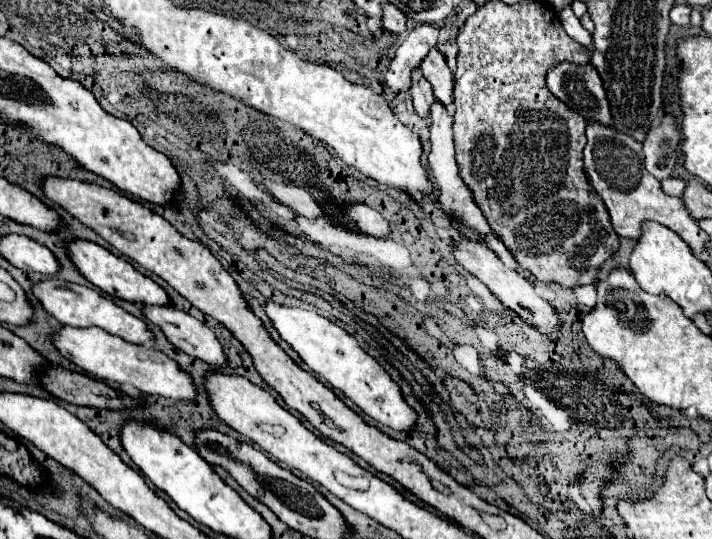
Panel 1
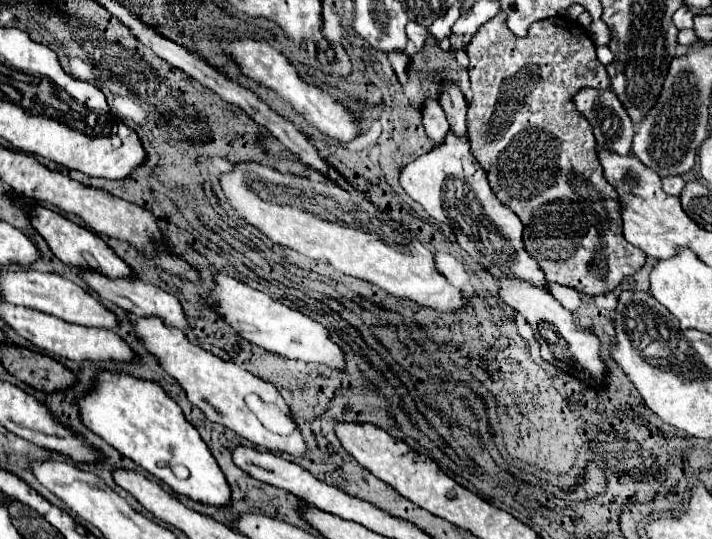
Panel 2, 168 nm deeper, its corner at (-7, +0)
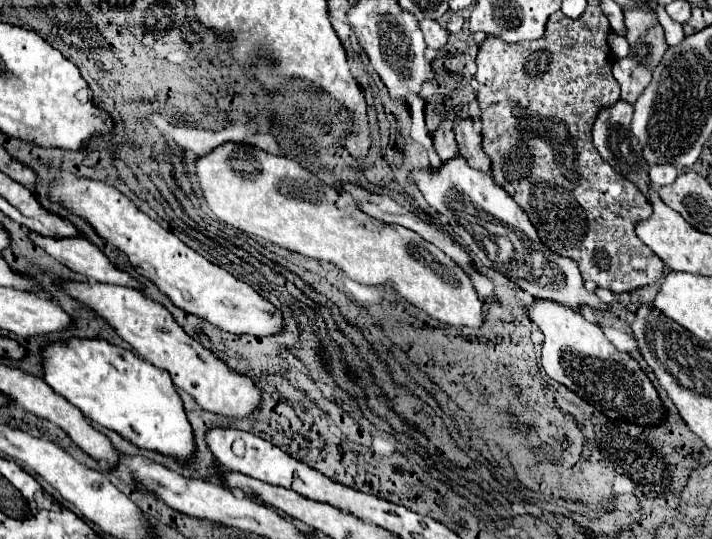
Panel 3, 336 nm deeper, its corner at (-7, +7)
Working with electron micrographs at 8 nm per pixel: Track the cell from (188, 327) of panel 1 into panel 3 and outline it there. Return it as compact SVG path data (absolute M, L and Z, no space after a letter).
M37 233L31 235L31 239L43 247L53 259L67 265L71 271L89 277L97 283L111 283L111 285L125 285L137 291L143 291L143 285L131 277L129 273L117 269L105 253L93 245L91 241L83 237L69 237L69 239L51 239L41 237Z

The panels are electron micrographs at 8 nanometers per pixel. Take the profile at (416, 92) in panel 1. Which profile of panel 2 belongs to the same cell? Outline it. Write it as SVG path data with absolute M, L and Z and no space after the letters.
M429 100L423 108L423 124L425 124L425 132L429 136L429 140L439 146L445 142L445 136L449 132L449 124L445 120L443 108L439 106L437 100Z

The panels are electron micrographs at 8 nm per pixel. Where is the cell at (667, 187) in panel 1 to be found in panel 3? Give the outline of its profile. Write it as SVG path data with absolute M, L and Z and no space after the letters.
M653 165L651 171L649 171L649 177L651 177L651 185L655 189L663 187L663 185L671 185L675 179L677 179L679 171L677 167L673 165Z

